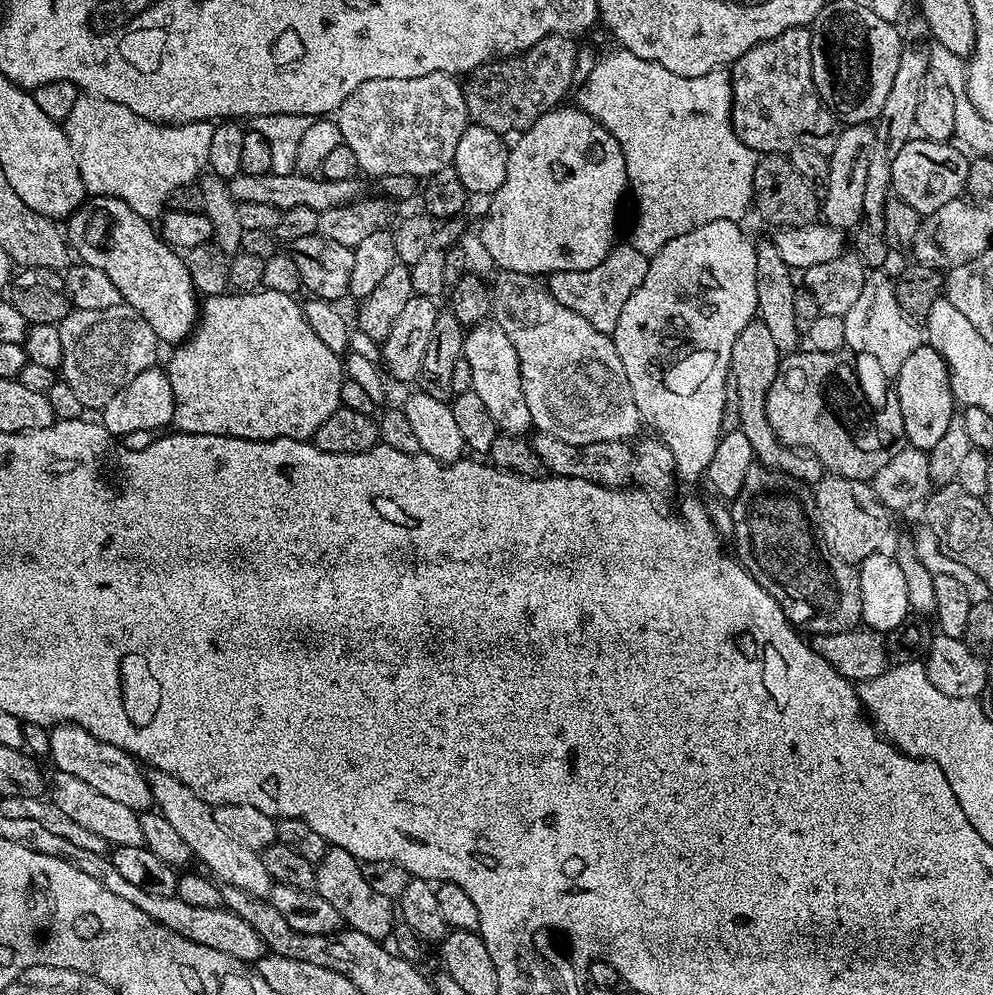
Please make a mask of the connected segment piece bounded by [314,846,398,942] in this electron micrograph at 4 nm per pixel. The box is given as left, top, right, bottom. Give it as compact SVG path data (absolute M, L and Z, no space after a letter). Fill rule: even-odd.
M329 846L326 850L326 858L318 862L316 866L316 886L315 892L334 910L338 910L341 921L347 927L358 930L358 934L366 934L366 938L374 938L381 942L387 941L391 937L392 929L398 923L398 912L394 907L394 901L377 894L371 886L366 883L366 878L362 878L360 869L361 861L355 860L346 850Z

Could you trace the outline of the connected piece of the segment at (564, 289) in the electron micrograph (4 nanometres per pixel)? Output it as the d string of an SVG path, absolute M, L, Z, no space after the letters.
M624 242L620 248L613 247L608 257L598 266L590 270L566 270L565 272L554 272L547 277L548 292L566 310L574 310L574 314L582 314L594 326L594 330L607 332L616 331L618 318L622 318L622 310L626 307L626 301L630 294L642 286L642 278L646 278L649 257L643 256L638 250L632 248L631 244Z

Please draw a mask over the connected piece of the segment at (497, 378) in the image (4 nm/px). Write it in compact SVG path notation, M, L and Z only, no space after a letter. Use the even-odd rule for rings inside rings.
M495 322L473 324L464 334L462 358L472 367L472 391L478 394L478 398L482 398L486 410L490 410L497 429L510 436L524 436L532 428L532 419L526 406L526 394L522 394L518 354L514 354L510 338L506 338Z

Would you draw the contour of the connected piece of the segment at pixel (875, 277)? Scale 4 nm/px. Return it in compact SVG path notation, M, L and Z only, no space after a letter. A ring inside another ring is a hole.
M880 270L873 271L870 278L865 279L862 294L858 294L858 302L850 306L844 315L846 326L845 345L864 356L869 356L880 367L880 372L888 378L895 378L898 370L906 363L906 358L914 354L914 350L922 343L922 332L907 314L898 306L896 290L891 279L884 277Z

